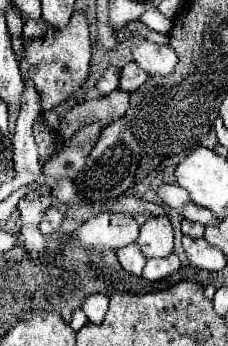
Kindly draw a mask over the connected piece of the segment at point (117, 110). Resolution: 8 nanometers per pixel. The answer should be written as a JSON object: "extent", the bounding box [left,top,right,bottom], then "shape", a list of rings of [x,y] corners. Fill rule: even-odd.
{"extent":[57,88,131,140],"shape":[[[117,88],[107,96],[99,96],[99,98],[81,102],[81,104],[73,106],[65,118],[61,118],[57,132],[65,140],[65,138],[69,138],[69,134],[75,134],[79,130],[79,126],[87,126],[89,122],[99,120],[99,122],[103,122],[103,126],[107,126],[109,122],[113,122],[115,118],[119,118],[127,112],[129,98],[131,98],[131,92],[123,92]]]}

